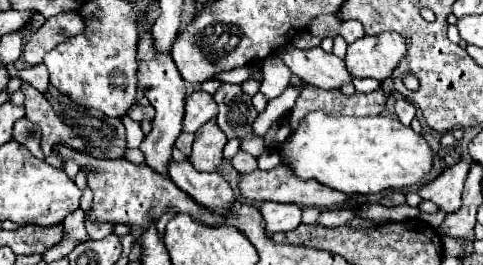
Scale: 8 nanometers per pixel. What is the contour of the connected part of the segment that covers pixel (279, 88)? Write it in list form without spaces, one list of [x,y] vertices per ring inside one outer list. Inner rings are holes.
[[[280,59],[264,61],[262,73],[264,73],[264,79],[260,83],[260,91],[264,93],[266,99],[274,99],[274,97],[282,95],[282,91],[290,85],[292,73]]]

